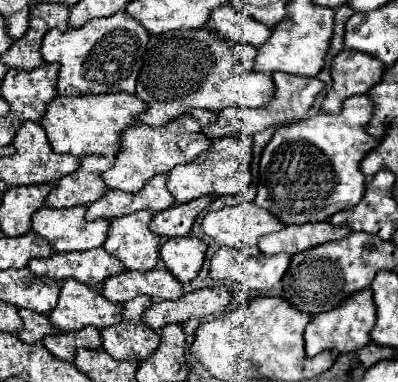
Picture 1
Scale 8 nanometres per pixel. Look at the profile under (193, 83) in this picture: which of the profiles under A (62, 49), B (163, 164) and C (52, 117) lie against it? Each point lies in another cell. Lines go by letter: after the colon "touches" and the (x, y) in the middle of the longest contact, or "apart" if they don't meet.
A: touches (142, 63)
B: touches (177, 118)
C: touches (144, 102)

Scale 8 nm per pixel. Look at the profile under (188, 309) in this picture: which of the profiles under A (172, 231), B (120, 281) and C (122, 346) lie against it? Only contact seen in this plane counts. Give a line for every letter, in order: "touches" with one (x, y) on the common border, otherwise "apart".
A: apart
B: touches (174, 300)
C: touches (146, 323)

